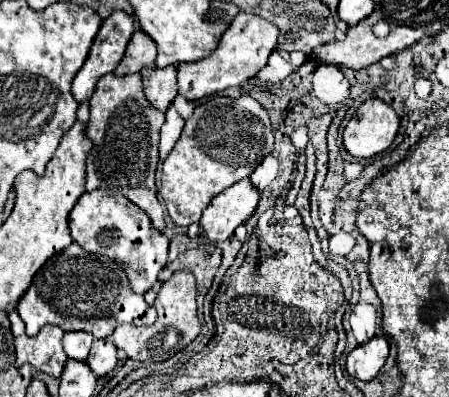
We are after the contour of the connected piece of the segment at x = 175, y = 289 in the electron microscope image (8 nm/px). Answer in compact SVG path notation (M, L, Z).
M175 271L169 281L157 293L155 309L159 313L157 323L147 327L137 325L119 325L113 331L113 343L127 353L129 359L135 361L165 361L173 357L179 349L187 347L199 333L201 323L197 319L197 305L195 305L195 275L189 271Z

